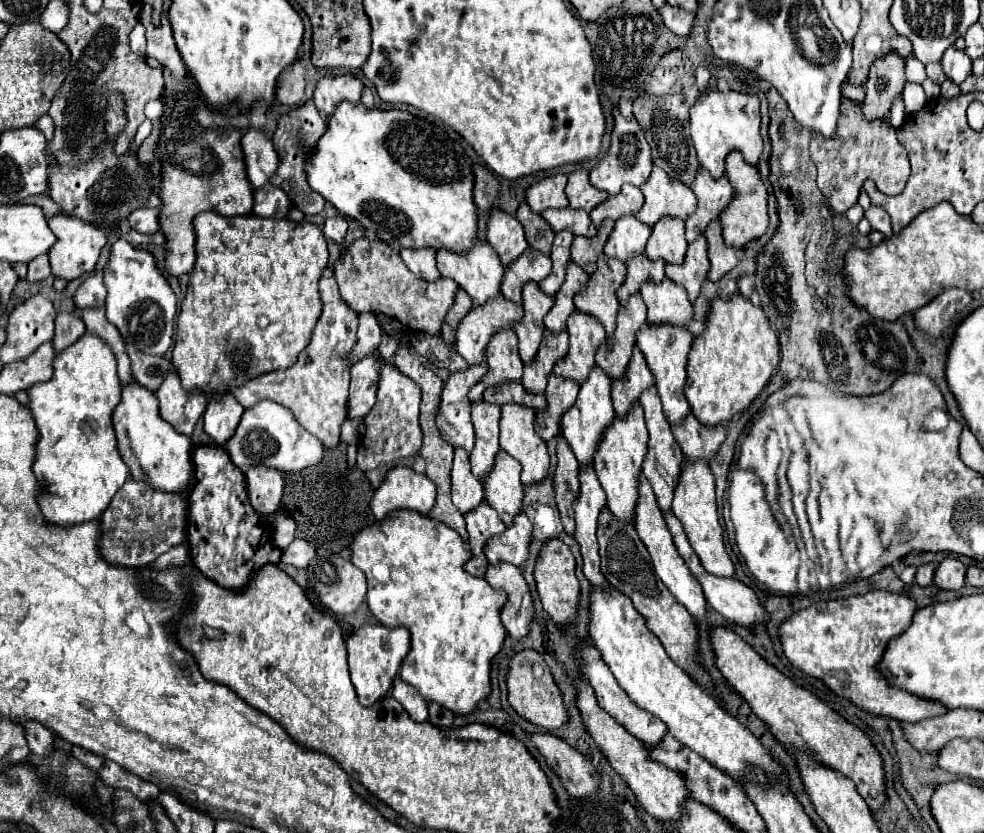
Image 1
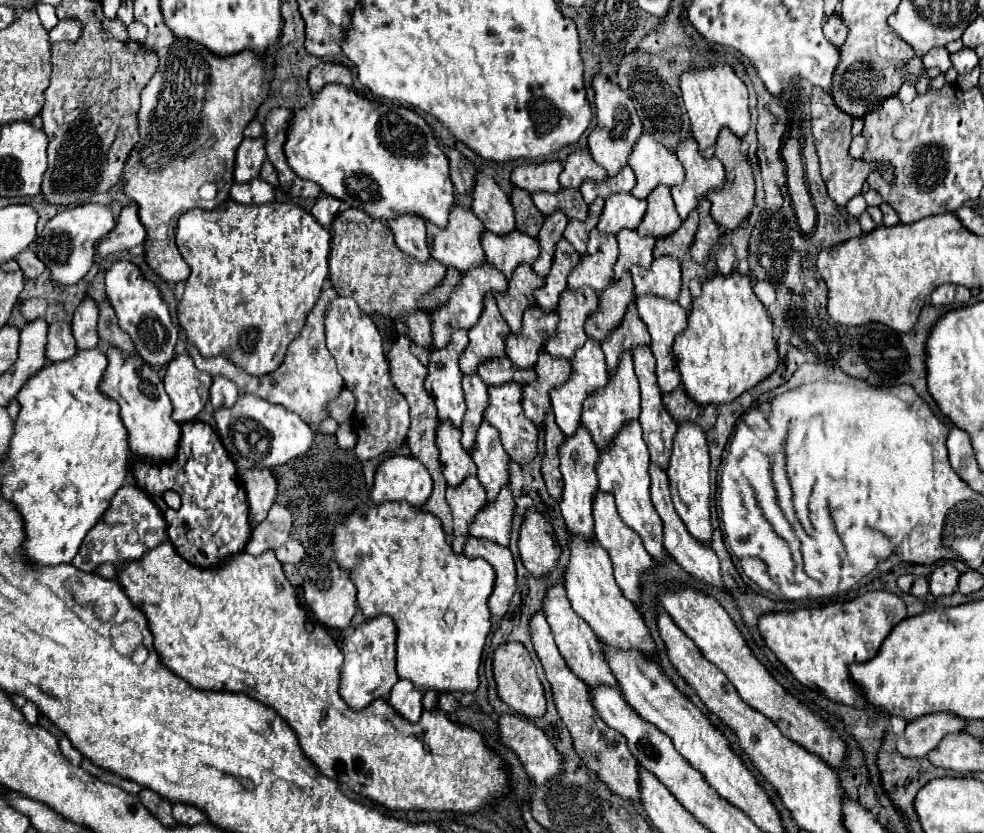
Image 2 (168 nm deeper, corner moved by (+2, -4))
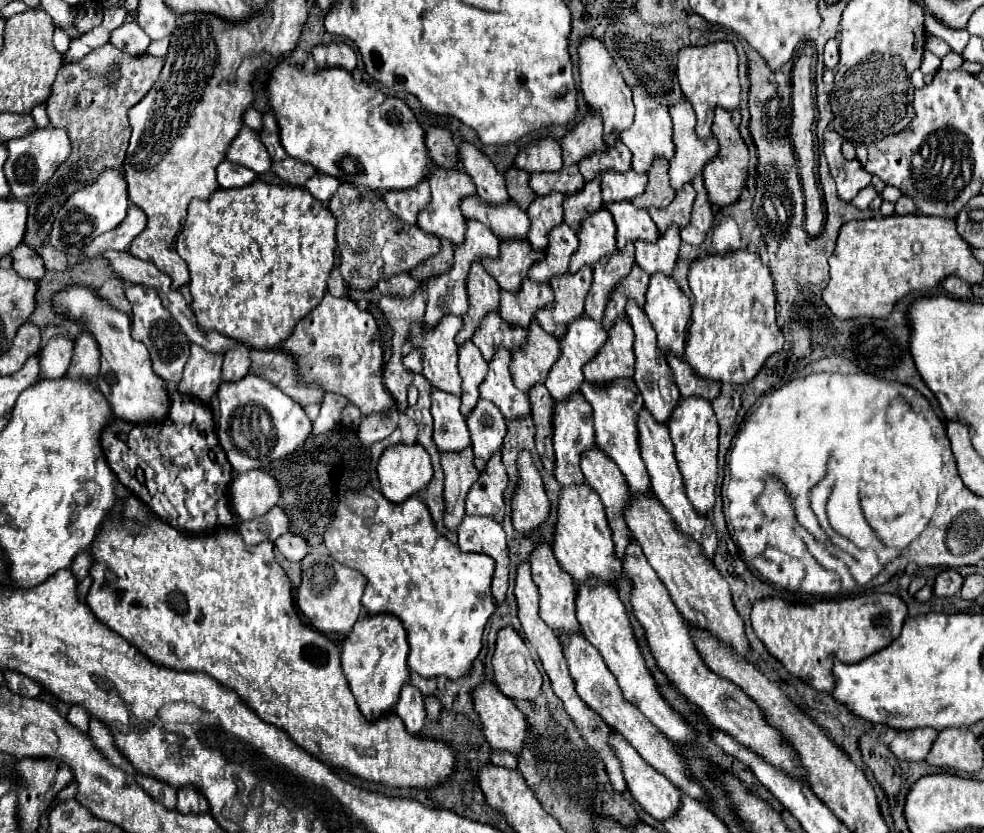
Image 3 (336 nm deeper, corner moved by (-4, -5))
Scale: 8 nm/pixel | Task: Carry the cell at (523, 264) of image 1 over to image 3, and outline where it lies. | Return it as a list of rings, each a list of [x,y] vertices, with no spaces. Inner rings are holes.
[[[472,195],[460,201],[460,209],[464,217],[488,225],[498,239],[524,239],[530,227],[528,215],[512,199],[508,199],[508,205],[484,205],[478,195]]]

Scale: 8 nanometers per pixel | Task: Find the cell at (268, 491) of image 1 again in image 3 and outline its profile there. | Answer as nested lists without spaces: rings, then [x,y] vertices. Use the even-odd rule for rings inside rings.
[[[250,469],[232,479],[228,495],[232,513],[238,519],[242,517],[240,521],[250,521],[262,517],[278,503],[280,489],[272,475],[262,469]]]

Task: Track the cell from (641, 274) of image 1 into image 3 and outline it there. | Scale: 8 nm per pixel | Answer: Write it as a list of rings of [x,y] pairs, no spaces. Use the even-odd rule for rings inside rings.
[[[612,201],[612,203],[604,203],[604,207],[612,213],[616,221],[616,245],[620,249],[624,249],[622,245],[626,245],[628,241],[658,239],[656,223],[652,221],[646,209],[636,209],[630,201]]]

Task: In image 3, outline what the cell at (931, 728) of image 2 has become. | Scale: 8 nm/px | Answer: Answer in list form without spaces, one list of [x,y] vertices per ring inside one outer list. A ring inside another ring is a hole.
[[[928,727],[898,731],[898,735],[888,747],[894,753],[894,757],[900,761],[922,761],[928,755],[936,735],[938,731],[928,729]]]

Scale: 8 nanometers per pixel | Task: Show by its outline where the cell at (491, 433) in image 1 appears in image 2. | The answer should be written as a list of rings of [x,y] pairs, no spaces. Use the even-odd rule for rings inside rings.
[[[464,376],[462,378],[462,388],[464,388],[464,396],[466,396],[466,416],[462,422],[462,446],[466,448],[466,452],[472,454],[474,450],[474,436],[478,432],[478,424],[482,424],[484,420],[484,412],[486,412],[486,404],[488,404],[488,386],[480,380],[480,376]]]

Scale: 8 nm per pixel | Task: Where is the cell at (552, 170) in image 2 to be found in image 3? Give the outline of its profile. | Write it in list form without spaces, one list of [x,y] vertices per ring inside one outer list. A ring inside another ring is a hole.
[[[550,135],[538,137],[520,149],[520,153],[514,159],[514,165],[528,173],[554,173],[562,169],[562,149]]]

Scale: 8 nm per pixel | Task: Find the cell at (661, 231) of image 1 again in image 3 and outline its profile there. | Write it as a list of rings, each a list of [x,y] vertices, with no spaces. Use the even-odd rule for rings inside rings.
[[[656,157],[652,163],[652,169],[648,173],[648,185],[640,197],[634,197],[632,203],[640,209],[648,207],[666,207],[674,199],[674,189],[668,181],[668,161],[662,157]]]

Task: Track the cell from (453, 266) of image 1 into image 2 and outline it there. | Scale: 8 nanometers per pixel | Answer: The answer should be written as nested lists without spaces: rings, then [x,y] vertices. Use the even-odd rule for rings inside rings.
[[[454,206],[454,212],[450,214],[450,222],[448,222],[446,230],[436,228],[434,224],[430,224],[426,228],[428,228],[428,248],[430,248],[432,260],[438,260],[446,268],[456,268],[462,274],[486,264],[486,254],[482,248],[482,234],[486,232],[486,226],[474,216],[472,210]]]

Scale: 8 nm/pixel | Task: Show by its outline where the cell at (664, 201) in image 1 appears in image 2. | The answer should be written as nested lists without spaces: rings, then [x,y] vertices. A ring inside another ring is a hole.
[[[642,134],[628,158],[628,164],[636,174],[636,186],[632,192],[638,196],[638,200],[646,200],[650,192],[658,188],[658,184],[674,188],[684,180],[684,168],[676,154],[672,154],[648,134]]]

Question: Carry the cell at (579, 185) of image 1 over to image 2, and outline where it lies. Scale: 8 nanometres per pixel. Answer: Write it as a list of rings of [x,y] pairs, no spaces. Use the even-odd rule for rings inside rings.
[[[582,150],[572,152],[564,162],[564,170],[560,174],[560,186],[580,190],[580,186],[586,180],[606,180],[606,178],[608,178],[606,172],[592,160],[590,152]]]

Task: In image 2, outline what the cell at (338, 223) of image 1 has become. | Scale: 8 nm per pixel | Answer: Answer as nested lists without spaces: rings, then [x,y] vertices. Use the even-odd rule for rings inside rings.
[[[320,194],[320,198],[316,200],[316,206],[312,208],[312,216],[324,226],[324,228],[330,228],[330,224],[334,222],[334,218],[346,210],[346,204],[342,200],[336,200],[336,198],[330,198],[326,194]]]

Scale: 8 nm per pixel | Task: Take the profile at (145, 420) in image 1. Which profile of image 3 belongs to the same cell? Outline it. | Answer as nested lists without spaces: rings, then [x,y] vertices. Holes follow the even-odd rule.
[[[72,285],[58,291],[52,297],[52,309],[64,319],[78,323],[96,339],[100,349],[100,373],[96,385],[116,417],[130,423],[156,423],[168,415],[168,387],[152,371],[152,361],[144,343],[132,337],[130,319],[126,313],[112,309],[98,291],[82,285]]]

